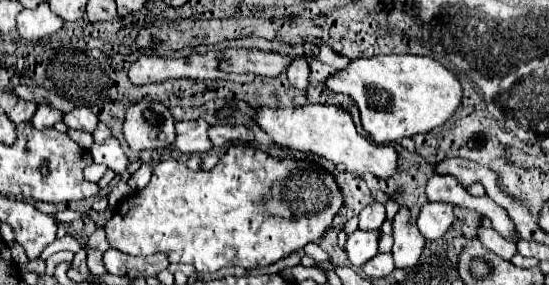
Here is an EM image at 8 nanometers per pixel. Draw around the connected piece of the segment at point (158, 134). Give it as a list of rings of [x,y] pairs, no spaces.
[[[158,102],[132,104],[126,112],[124,136],[134,152],[170,148],[176,140],[174,118],[170,110]]]

